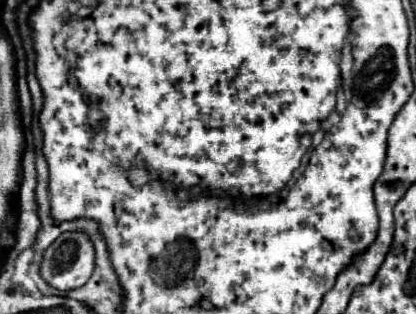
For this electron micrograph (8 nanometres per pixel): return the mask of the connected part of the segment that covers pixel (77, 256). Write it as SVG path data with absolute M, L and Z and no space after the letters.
M63 233L43 255L41 277L59 291L79 289L93 273L95 251L87 235Z

